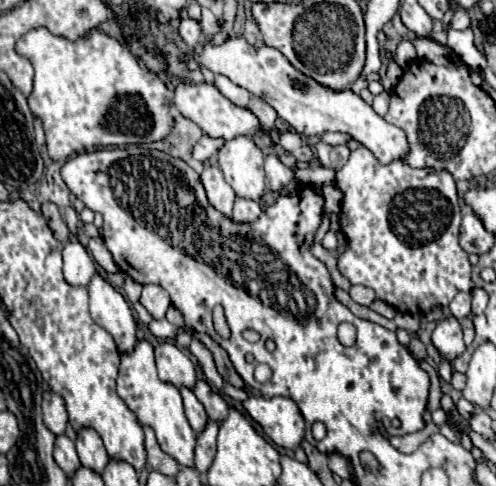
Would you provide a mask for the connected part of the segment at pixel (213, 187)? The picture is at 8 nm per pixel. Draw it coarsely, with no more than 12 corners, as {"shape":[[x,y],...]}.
{"shape":[[218,166],[200,174],[210,204],[232,218],[234,190]]}

